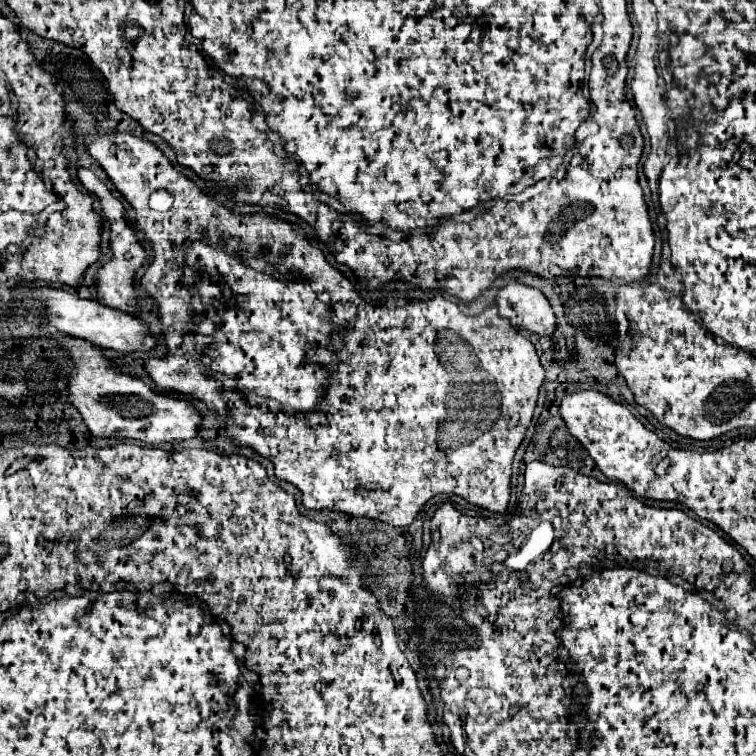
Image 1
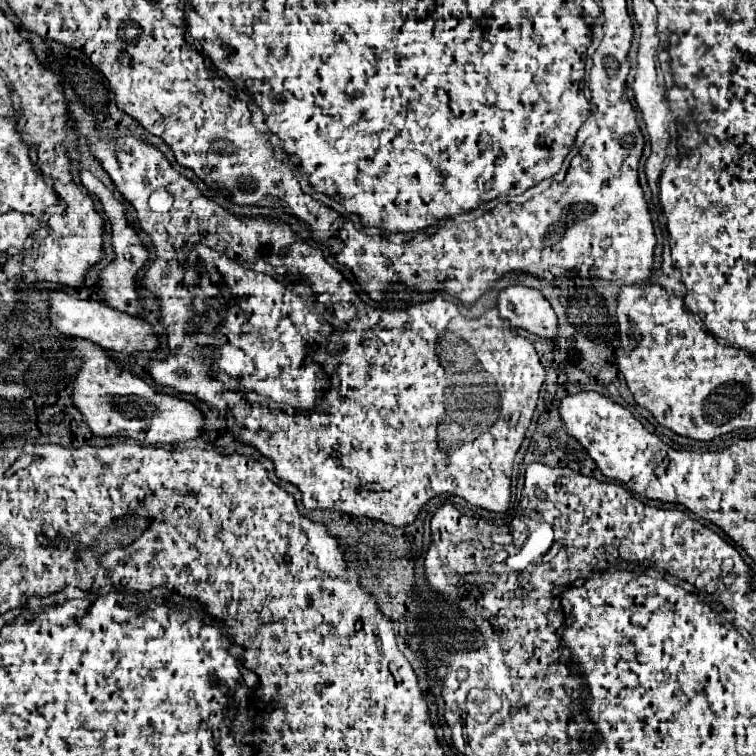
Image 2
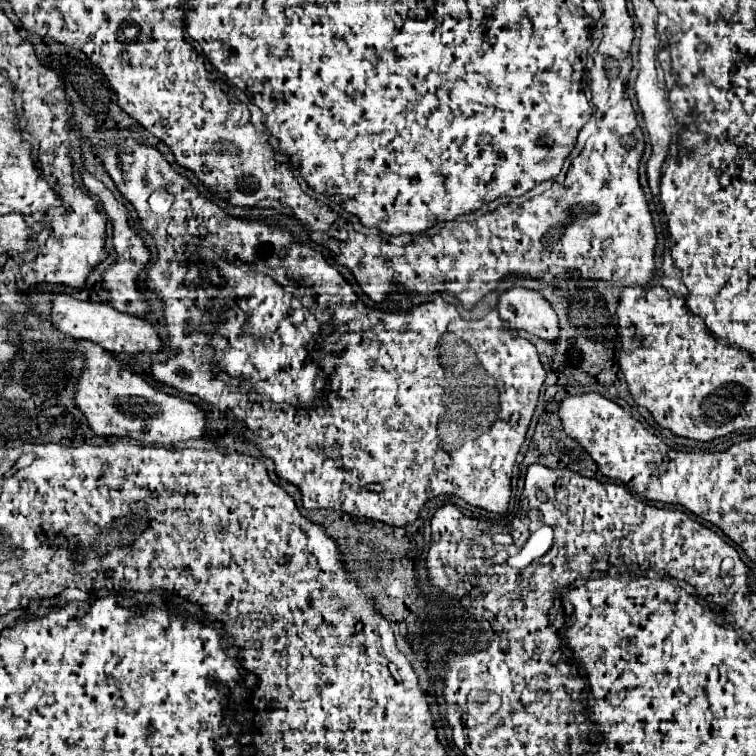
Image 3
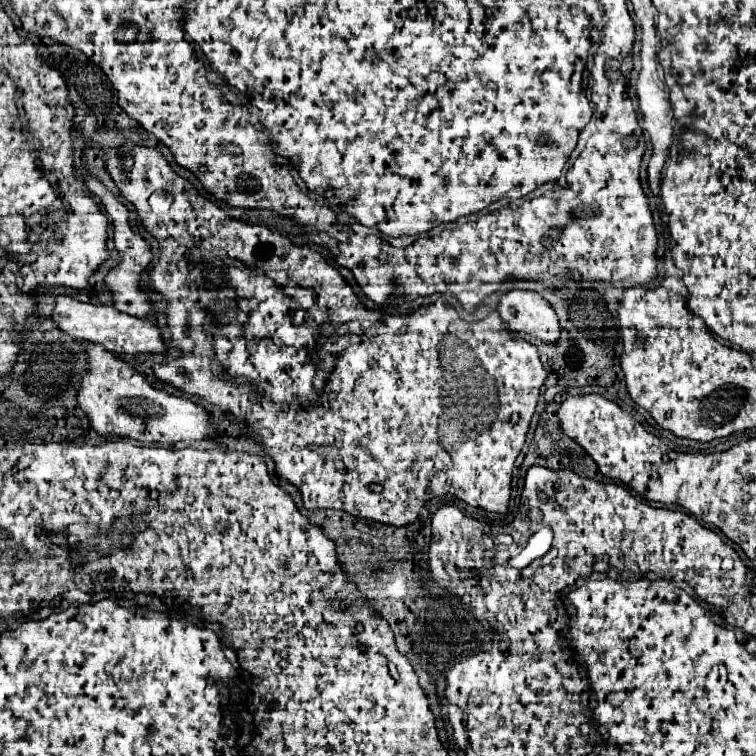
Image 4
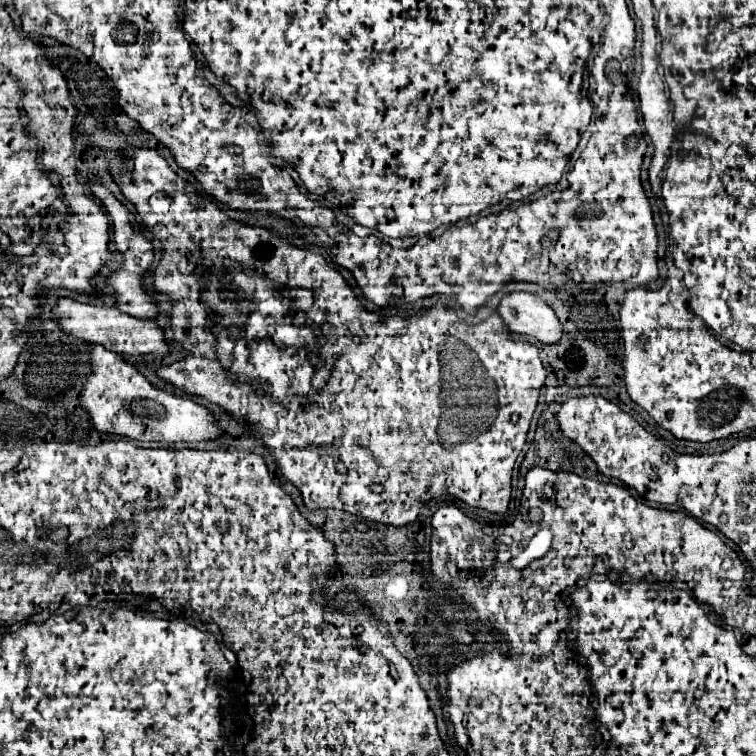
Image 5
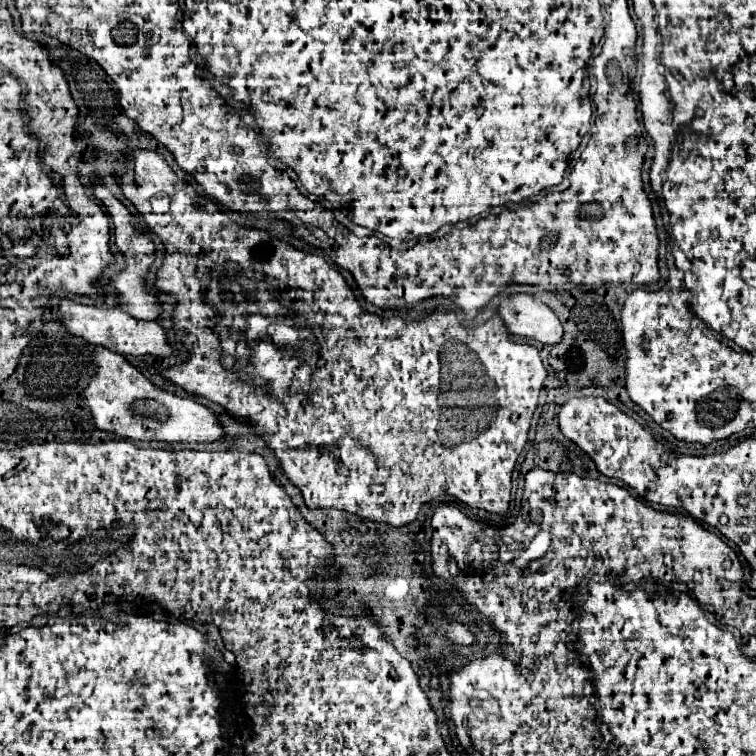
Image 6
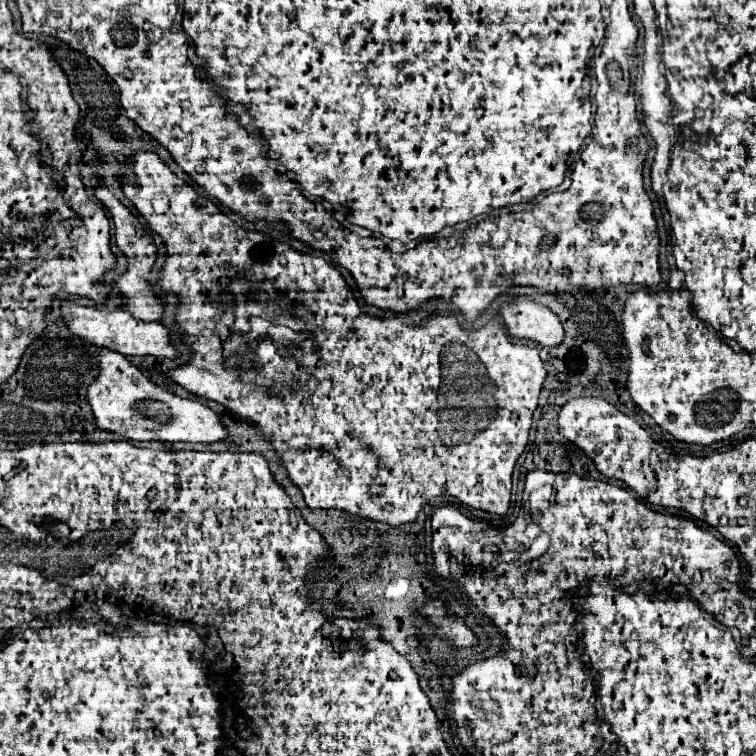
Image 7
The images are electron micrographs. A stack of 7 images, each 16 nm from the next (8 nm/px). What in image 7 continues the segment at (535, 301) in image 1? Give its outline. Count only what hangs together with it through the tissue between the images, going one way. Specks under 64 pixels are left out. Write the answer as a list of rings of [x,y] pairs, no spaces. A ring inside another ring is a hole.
[[[526,296],[504,304],[500,316],[508,328],[508,334],[514,338],[534,340],[540,346],[560,346],[564,340],[564,328],[558,316]]]

